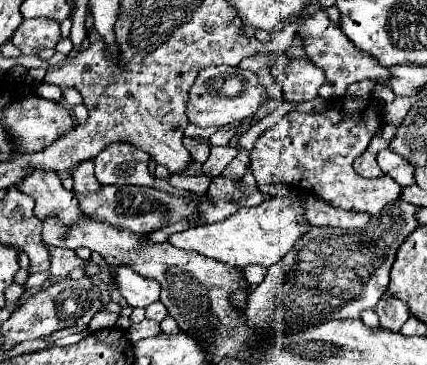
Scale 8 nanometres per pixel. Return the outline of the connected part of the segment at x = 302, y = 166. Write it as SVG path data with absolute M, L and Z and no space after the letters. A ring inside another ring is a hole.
M360 81L350 85L346 91L346 97L341 97L330 107L330 111L324 113L298 113L298 111L290 111L288 115L284 115L274 127L266 129L266 133L262 137L256 139L254 149L250 153L250 165L256 177L258 185L266 185L266 183L288 183L294 187L302 187L306 191L316 193L320 199L332 203L334 207L342 207L342 209L356 209L356 211L366 211L376 215L378 211L382 211L388 203L396 201L400 197L400 185L394 179L386 179L384 175L378 179L366 179L360 177L352 163L358 155L362 155L370 143L370 139L374 137L374 133L382 127L382 105L380 101L376 101L372 97L372 89L374 89L374 81Z

